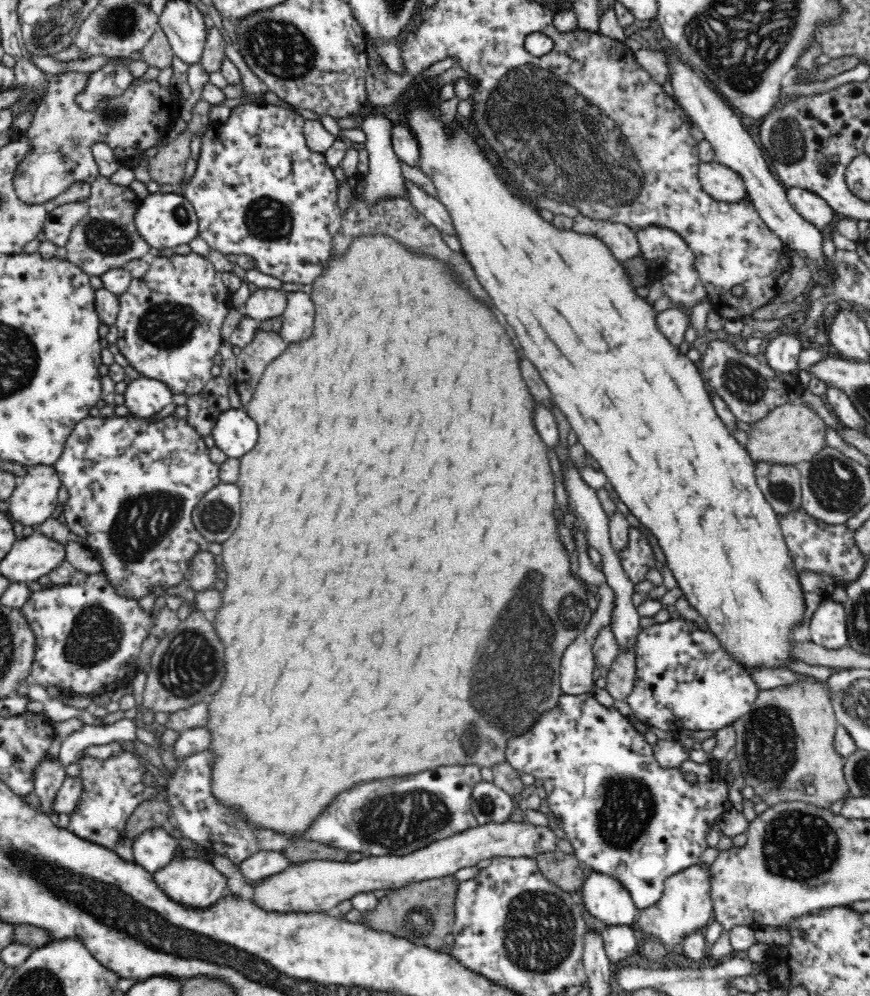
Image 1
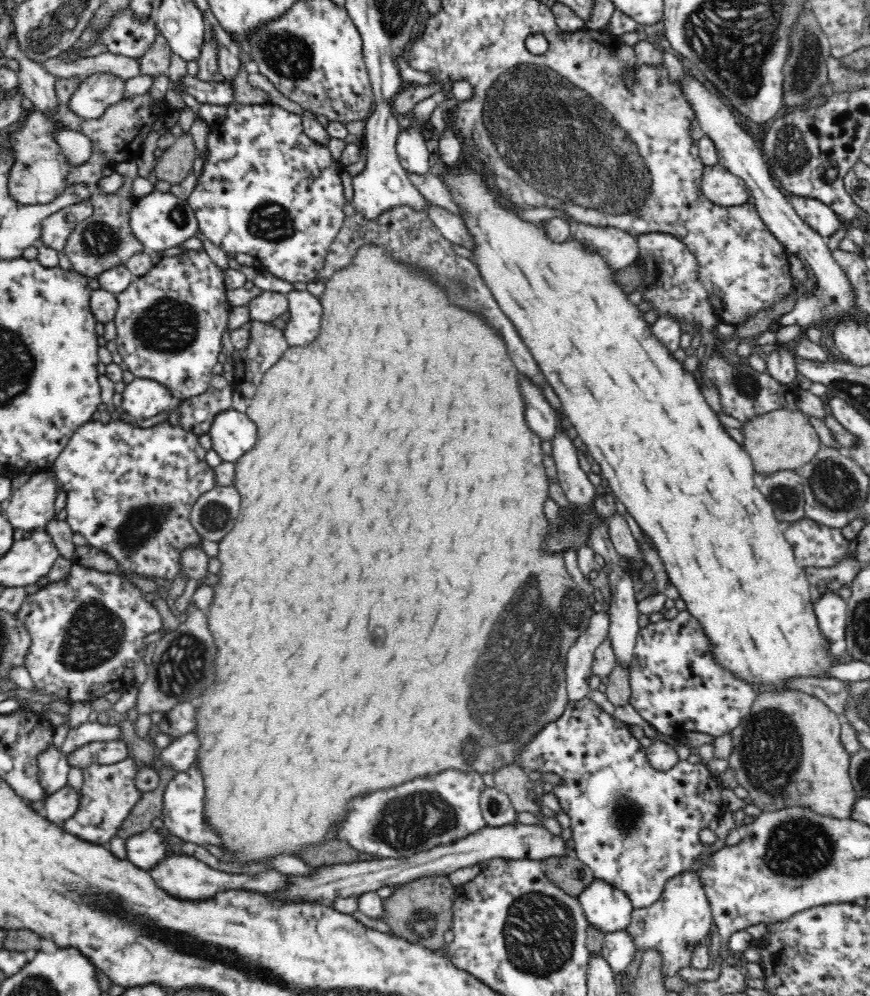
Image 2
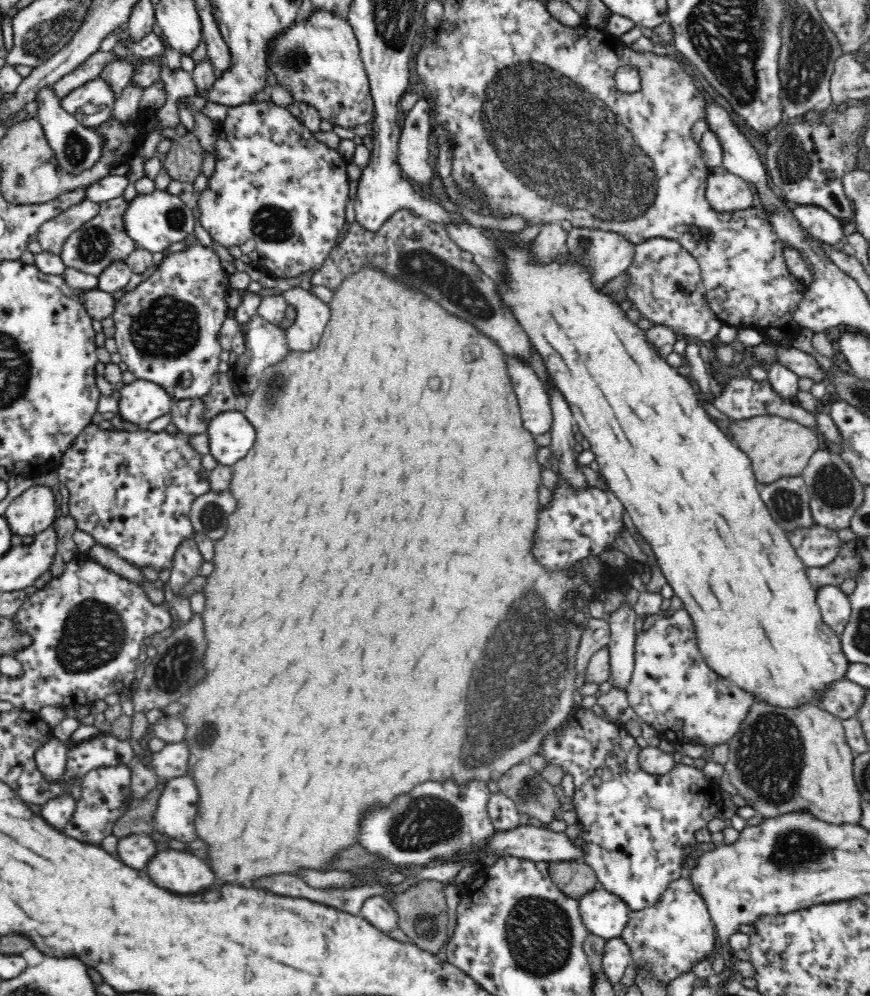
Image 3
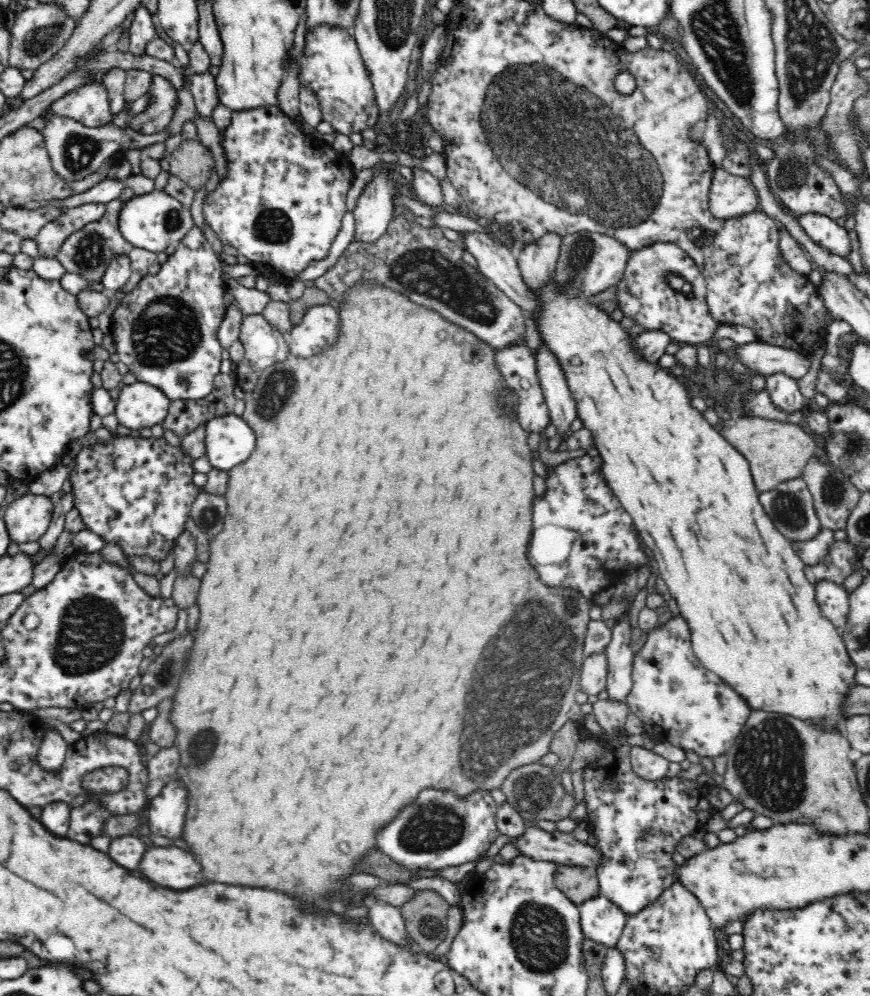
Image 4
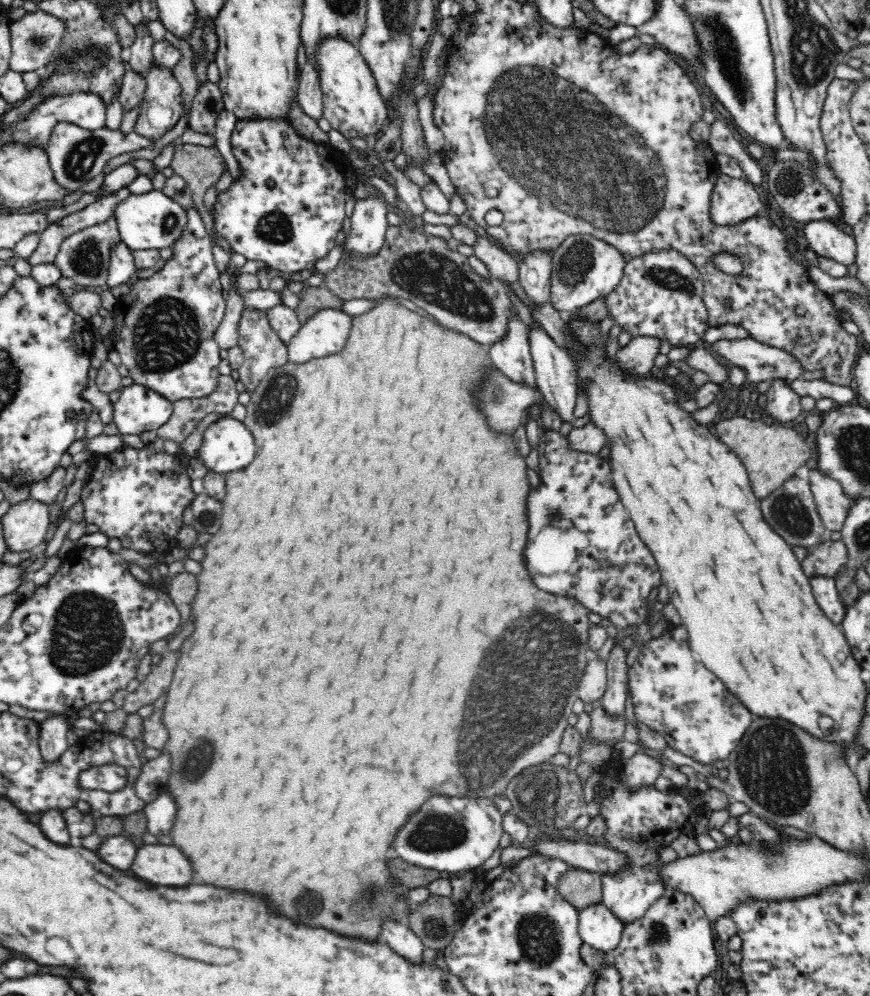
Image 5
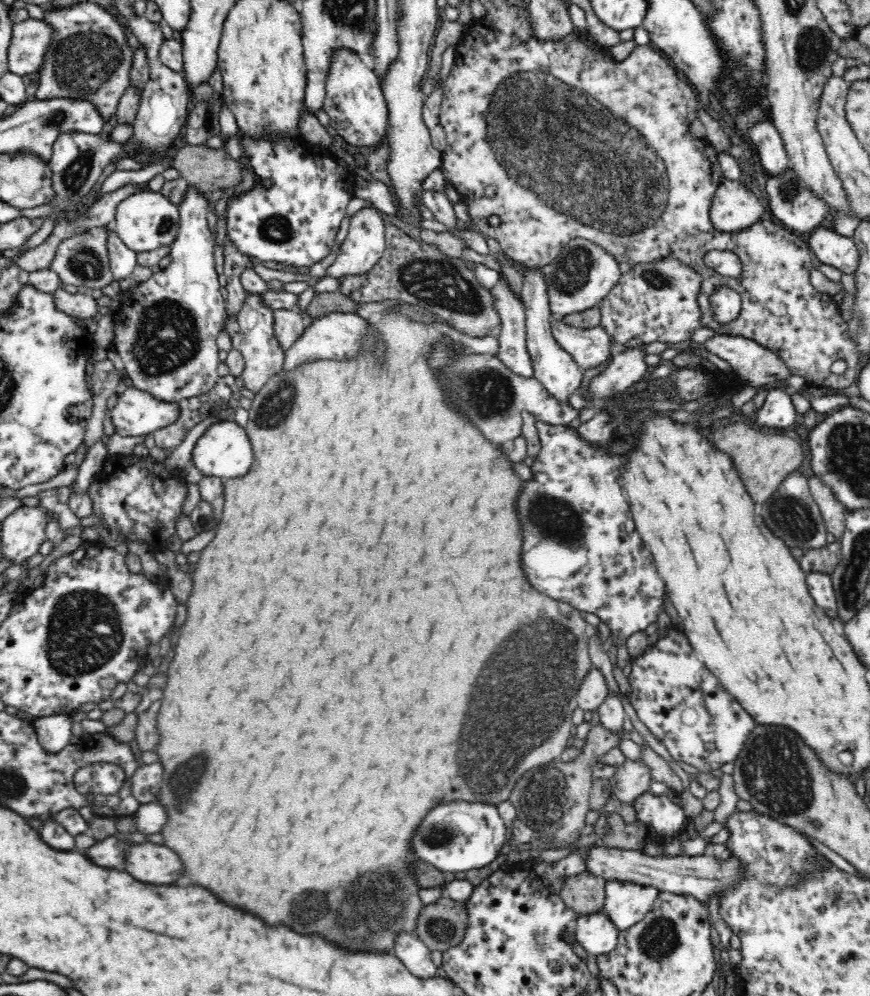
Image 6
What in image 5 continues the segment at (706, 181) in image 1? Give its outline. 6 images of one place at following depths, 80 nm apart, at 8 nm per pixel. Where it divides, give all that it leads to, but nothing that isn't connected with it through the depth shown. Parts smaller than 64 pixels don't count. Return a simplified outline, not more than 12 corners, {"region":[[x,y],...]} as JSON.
{"region":[[720,173],[710,216],[732,226],[766,215],[756,188]]}

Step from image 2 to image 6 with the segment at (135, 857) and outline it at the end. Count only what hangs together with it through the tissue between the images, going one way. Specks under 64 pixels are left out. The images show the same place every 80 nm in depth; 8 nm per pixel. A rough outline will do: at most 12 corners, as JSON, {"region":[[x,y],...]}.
{"region":[[112,836],[84,855],[100,867],[124,870],[128,845]]}

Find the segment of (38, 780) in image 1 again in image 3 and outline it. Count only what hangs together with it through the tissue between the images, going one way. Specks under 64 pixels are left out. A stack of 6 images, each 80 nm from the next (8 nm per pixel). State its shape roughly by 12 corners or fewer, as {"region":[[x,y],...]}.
{"region":[[52,733],[36,751],[38,770],[46,780],[65,775],[68,742]]}

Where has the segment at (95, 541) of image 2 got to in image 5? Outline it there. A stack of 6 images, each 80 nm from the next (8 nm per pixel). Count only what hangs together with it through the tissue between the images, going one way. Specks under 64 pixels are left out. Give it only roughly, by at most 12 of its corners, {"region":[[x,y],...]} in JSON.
{"region":[[128,447],[98,461],[86,522],[166,554],[196,498],[180,456]]}

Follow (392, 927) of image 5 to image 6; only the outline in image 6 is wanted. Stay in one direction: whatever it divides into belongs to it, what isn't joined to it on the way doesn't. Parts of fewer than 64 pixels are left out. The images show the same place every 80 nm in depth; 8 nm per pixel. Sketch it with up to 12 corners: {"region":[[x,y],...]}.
{"region":[[402,932],[393,952],[421,980],[441,974],[432,950],[415,934]]}

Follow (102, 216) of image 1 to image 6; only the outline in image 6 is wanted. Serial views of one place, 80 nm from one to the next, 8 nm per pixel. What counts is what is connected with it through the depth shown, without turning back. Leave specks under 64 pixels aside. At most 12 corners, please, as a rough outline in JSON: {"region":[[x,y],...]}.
{"region":[[106,227],[58,244],[50,268],[69,289],[108,286]]}

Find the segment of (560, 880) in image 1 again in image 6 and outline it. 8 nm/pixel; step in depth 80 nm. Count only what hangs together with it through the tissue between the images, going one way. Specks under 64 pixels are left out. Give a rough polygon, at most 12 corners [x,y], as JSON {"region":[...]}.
{"region":[[570,875],[562,901],[578,915],[603,912],[606,879]]}

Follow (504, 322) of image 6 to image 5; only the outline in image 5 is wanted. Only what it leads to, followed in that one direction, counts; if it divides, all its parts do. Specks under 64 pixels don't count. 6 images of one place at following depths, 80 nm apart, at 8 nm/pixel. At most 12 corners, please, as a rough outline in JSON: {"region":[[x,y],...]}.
{"region":[[513,306],[488,358],[510,380],[537,386],[528,329]]}

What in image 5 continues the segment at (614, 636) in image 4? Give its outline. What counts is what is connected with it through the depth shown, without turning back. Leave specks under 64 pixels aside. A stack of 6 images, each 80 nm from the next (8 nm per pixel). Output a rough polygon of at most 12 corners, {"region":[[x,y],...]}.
{"region":[[613,647],[607,661],[607,688],[600,707],[625,718],[629,685],[626,653]]}

